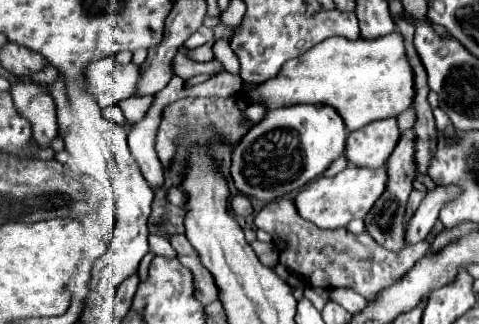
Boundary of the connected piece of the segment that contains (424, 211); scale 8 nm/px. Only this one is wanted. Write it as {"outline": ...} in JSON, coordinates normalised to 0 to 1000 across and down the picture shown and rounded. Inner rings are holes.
{"outline":[[[910,577],[902,596],[894,596],[873,651],[856,670],[856,682],[843,694],[843,750],[873,750],[881,738],[889,738],[889,725],[898,719],[898,707],[906,701],[914,657],[923,645],[923,633],[931,620],[939,620],[944,608],[956,602],[956,577]]]}

